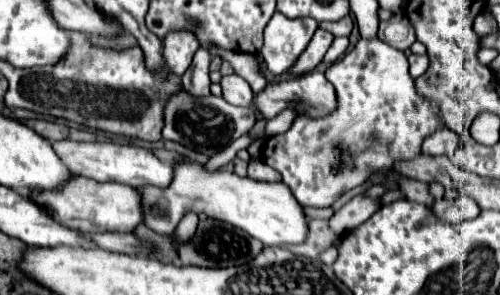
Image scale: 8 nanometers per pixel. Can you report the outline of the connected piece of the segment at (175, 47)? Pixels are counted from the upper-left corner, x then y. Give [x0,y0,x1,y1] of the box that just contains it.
[162,31,200,75]

